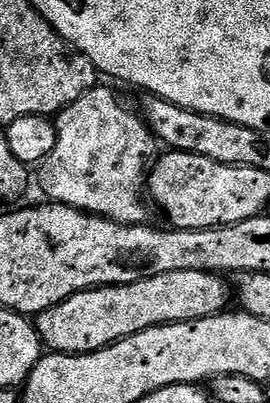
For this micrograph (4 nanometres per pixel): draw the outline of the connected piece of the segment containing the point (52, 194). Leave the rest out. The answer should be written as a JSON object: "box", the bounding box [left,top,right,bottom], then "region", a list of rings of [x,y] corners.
{"box":[39,87,158,225],"region":[[[97,87],[86,91],[82,99],[70,103],[55,118],[56,142],[54,151],[39,166],[40,185],[49,202],[69,205],[96,217],[105,217],[123,225],[142,225],[149,220],[150,201],[146,196],[148,171],[157,156],[158,138],[148,127],[147,121],[139,112],[131,113],[120,105],[120,97],[112,89]]]}

